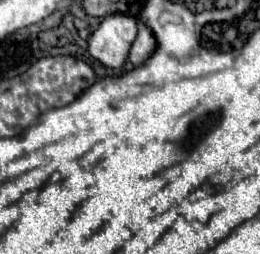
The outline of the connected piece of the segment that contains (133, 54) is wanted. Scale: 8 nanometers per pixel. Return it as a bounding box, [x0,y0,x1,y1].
[130,20,158,64]

